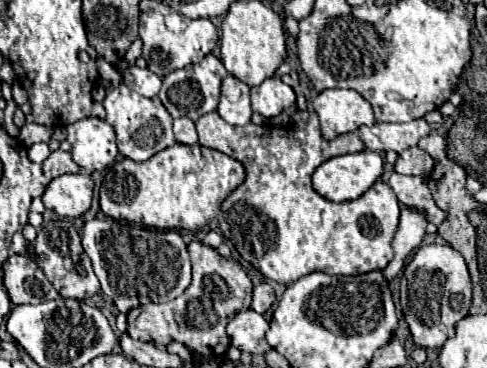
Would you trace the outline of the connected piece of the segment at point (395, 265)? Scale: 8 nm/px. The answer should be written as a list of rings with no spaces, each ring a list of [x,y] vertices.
[[[402,206],[400,224],[398,224],[398,230],[394,234],[394,240],[392,240],[394,258],[382,270],[386,280],[394,280],[400,274],[400,270],[404,268],[404,262],[406,262],[408,254],[422,244],[422,238],[426,234],[426,230],[424,230],[426,224],[428,224],[428,220],[422,212],[418,212],[414,208],[408,208],[408,206]]]

